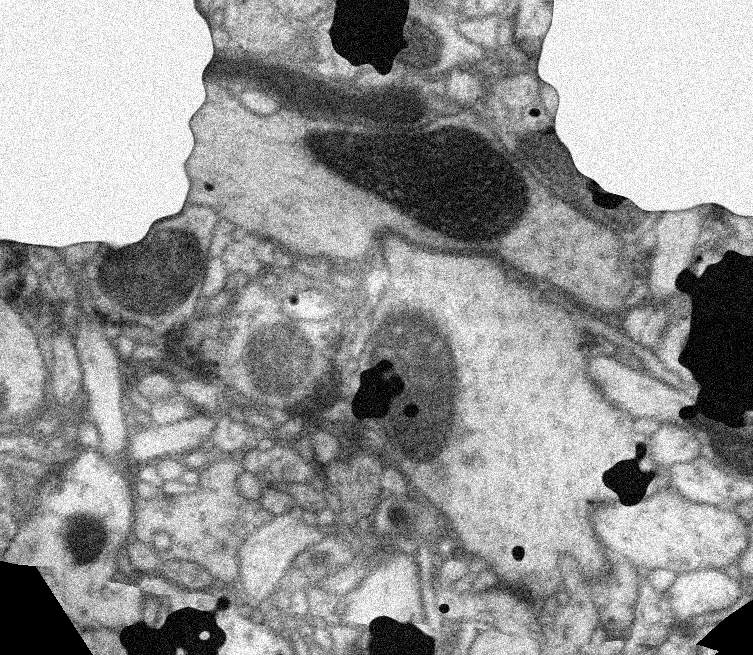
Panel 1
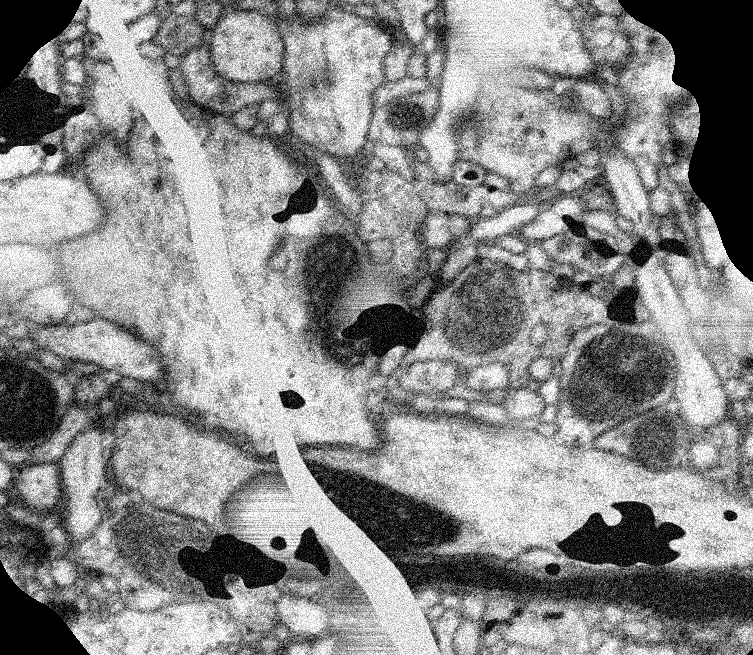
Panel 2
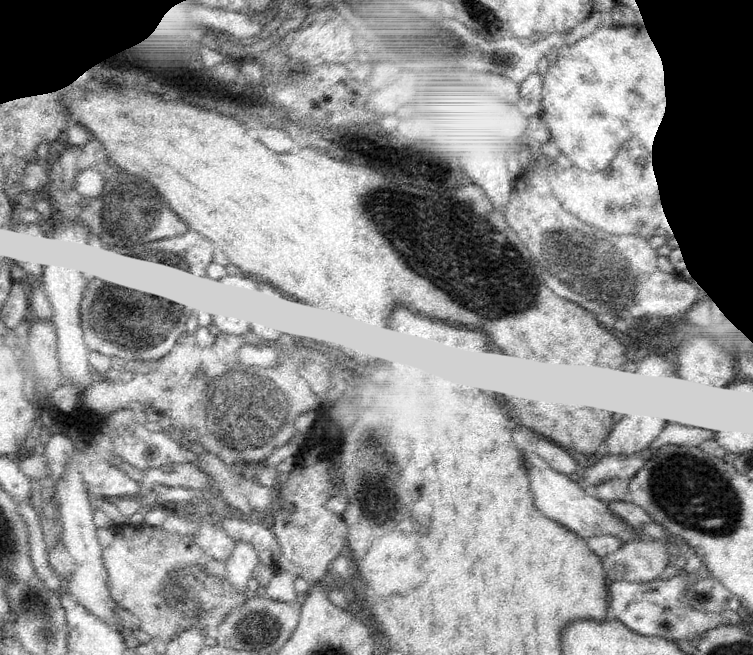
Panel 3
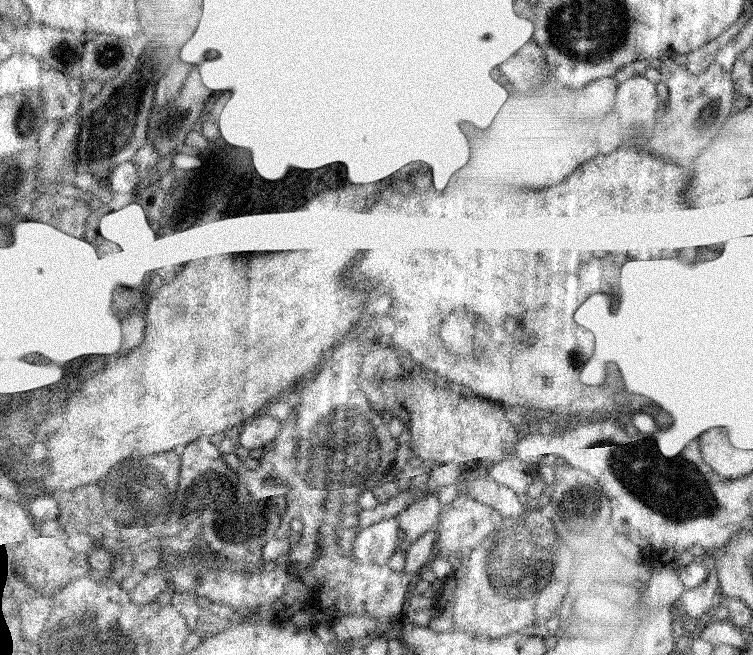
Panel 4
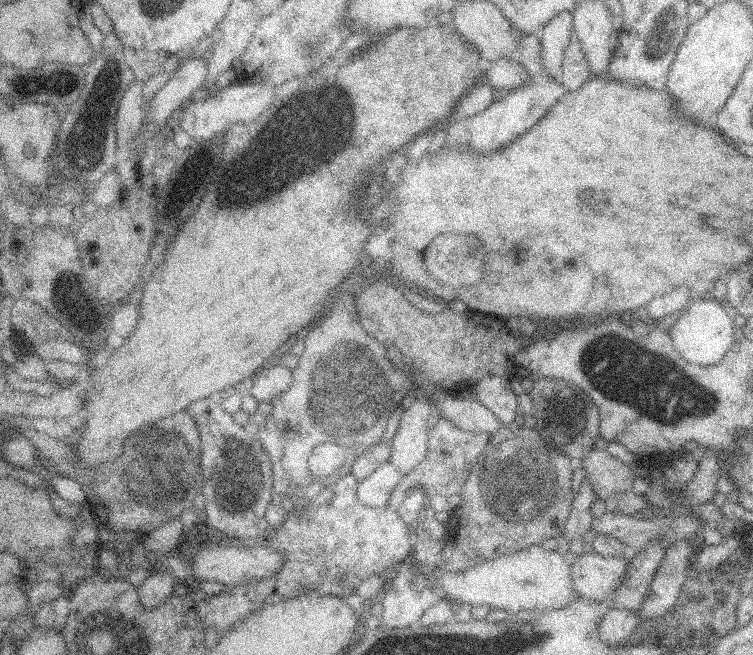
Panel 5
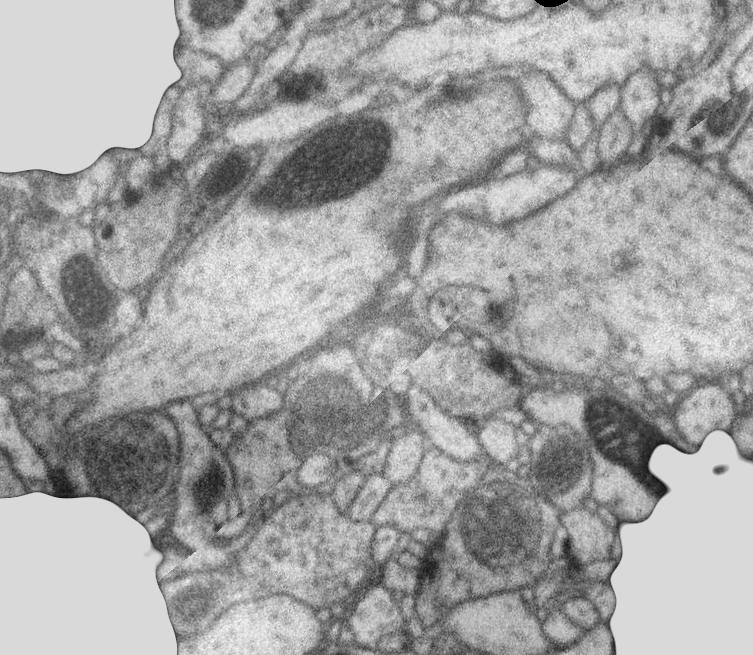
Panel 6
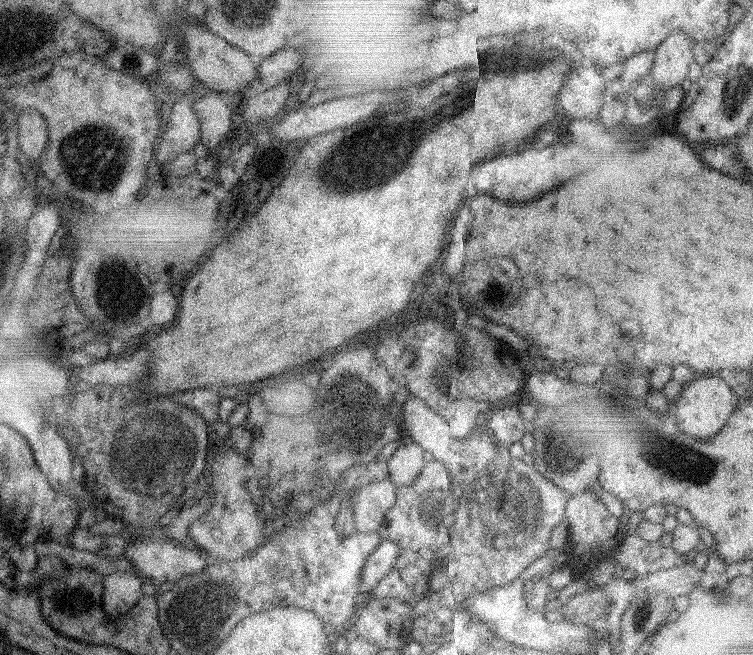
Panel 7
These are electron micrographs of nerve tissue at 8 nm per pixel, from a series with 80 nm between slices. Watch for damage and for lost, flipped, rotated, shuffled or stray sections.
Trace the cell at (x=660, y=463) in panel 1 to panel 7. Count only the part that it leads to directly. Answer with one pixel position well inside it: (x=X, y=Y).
(x=673, y=60)

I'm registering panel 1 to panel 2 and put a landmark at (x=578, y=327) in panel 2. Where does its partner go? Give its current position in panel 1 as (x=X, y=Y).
(x=181, y=324)

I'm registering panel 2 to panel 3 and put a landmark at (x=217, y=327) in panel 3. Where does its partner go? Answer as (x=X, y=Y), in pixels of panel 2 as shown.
(x=533, y=390)

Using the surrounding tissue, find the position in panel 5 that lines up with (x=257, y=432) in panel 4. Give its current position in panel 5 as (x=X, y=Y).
(x=266, y=382)

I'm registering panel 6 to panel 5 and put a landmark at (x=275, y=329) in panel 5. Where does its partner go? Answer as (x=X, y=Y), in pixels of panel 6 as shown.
(x=269, y=347)

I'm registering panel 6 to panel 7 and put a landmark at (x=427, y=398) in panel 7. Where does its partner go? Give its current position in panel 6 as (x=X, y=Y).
(x=422, y=385)

